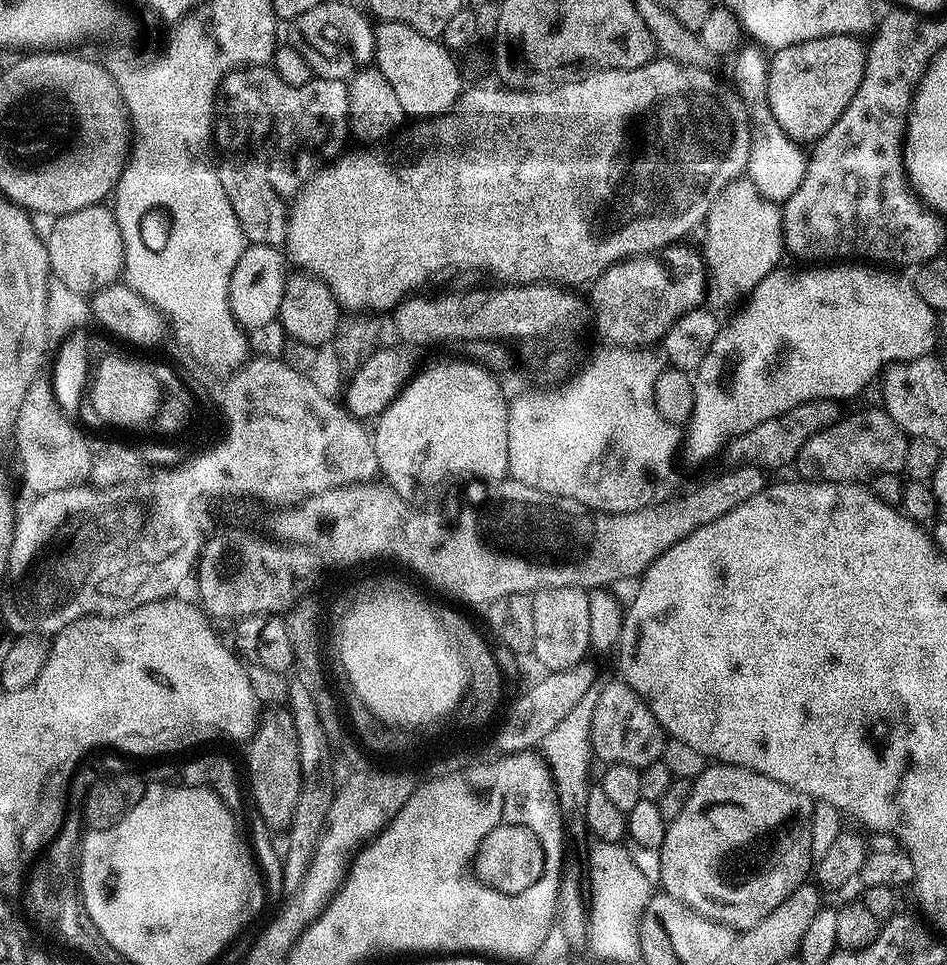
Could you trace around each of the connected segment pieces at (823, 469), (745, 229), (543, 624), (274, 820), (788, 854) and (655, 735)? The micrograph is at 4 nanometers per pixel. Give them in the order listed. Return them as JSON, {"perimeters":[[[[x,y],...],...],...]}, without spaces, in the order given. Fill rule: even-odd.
{"perimeters":[[[[883,407],[864,408],[861,412],[852,412],[845,415],[834,426],[814,434],[806,446],[796,455],[794,468],[797,468],[799,479],[802,480],[825,480],[842,484],[845,482],[868,482],[874,476],[890,476],[903,473],[906,462],[906,446],[909,437],[904,433],[894,421],[888,417],[888,413]]],[[[732,178],[712,197],[706,217],[706,238],[722,238],[722,258],[706,260],[710,280],[718,280],[722,292],[722,306],[730,306],[730,298],[743,301],[781,263],[782,212],[769,200],[764,200],[754,190],[747,178]],[[780,260],[780,261],[779,261]]],[[[558,586],[557,588],[541,587],[531,593],[534,606],[534,646],[532,652],[547,671],[566,671],[585,659],[590,651],[590,611],[589,593],[583,588]]],[[[277,711],[280,712],[277,714],[277,716],[272,716],[263,721],[257,727],[256,732],[252,735],[252,739],[250,743],[247,745],[248,748],[248,768],[250,771],[252,771],[252,792],[250,788],[250,796],[252,799],[252,796],[254,799],[256,799],[256,802],[254,802],[254,808],[260,812],[262,818],[265,820],[265,824],[268,827],[268,829],[271,829],[273,833],[278,834],[278,832],[283,833],[285,830],[289,829],[291,826],[291,819],[294,818],[294,810],[297,805],[297,801],[299,798],[299,790],[300,790],[300,782],[301,782],[301,777],[300,777],[300,762],[299,762],[299,744],[298,744],[298,738],[296,737],[295,734],[295,726],[292,724],[291,717],[285,712],[285,711]]],[[[713,763],[705,768],[702,775],[692,781],[690,798],[686,798],[686,806],[682,809],[682,814],[678,814],[678,818],[668,821],[666,838],[658,853],[660,884],[664,887],[661,889],[678,902],[689,904],[698,914],[711,920],[717,920],[719,924],[726,924],[733,930],[747,930],[754,927],[758,922],[762,922],[762,918],[766,918],[766,914],[770,914],[770,910],[774,910],[774,906],[778,906],[793,890],[805,883],[813,871],[814,861],[810,850],[810,818],[812,817],[813,803],[811,796],[795,792],[793,788],[782,786],[757,772],[736,768],[733,764]]],[[[616,678],[613,684],[599,689],[598,702],[594,706],[594,718],[592,719],[592,751],[597,761],[604,760],[605,765],[625,764],[642,769],[650,766],[650,762],[663,757],[665,739],[666,733],[654,718],[654,714],[648,709],[648,701],[639,696],[631,686],[624,683],[623,679]]]]}

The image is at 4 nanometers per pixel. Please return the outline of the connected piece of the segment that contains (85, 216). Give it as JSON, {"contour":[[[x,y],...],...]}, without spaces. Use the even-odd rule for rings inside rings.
{"contour":[[[103,203],[67,212],[51,221],[52,233],[46,236],[48,266],[53,277],[81,294],[95,294],[117,283],[124,267],[124,243],[115,211]]]}

